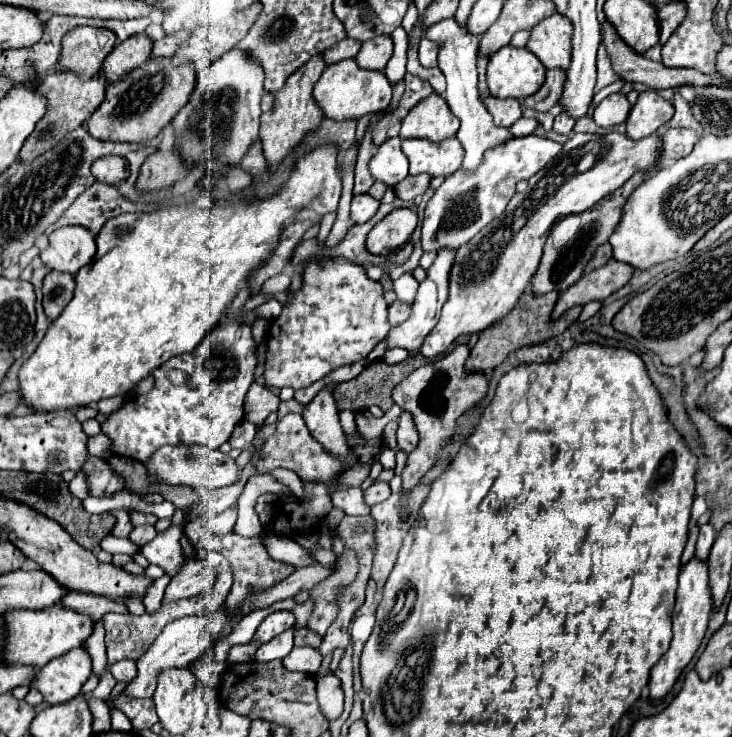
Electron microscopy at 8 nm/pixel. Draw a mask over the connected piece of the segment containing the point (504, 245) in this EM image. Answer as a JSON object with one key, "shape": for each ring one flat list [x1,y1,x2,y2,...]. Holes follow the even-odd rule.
{"shape":[[617,132,605,136,573,134,563,144,561,152,543,170,529,178,527,190,517,192,499,218,489,222,475,238,471,238,471,242,457,250,455,270,451,270,449,300,443,306,437,326,427,334,419,352,425,358,435,358,443,354,457,336,481,332,501,320,515,306,519,294,529,288,551,226,569,214,591,208,603,196,623,186,637,170,645,170,657,160,657,134,641,140,631,140],[585,156,591,166,581,170,579,164]]}

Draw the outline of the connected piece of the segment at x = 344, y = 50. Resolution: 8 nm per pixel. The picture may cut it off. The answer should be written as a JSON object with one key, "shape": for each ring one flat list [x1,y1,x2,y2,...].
{"shape":[[345,38,343,42,335,44,335,48,325,50,325,62,327,64,335,64,337,60,343,60,343,58,355,58,357,52,359,52,359,48,361,48,361,42,359,40]]}

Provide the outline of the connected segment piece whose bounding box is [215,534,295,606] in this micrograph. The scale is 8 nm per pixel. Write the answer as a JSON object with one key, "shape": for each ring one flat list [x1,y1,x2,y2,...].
{"shape":[[225,534,225,536,215,536,215,538,217,538,215,546,219,548,217,552,229,560,231,570,233,570,233,588,225,600,227,606,235,606,235,602,239,602,239,598,243,598,243,594,247,594,247,590,263,590,275,582,281,582,283,578,287,578,289,574,295,572,295,566,277,562,269,556,263,536,245,538,239,534]]}

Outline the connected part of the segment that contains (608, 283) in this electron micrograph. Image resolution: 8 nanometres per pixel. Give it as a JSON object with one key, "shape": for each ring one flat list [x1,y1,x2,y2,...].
{"shape":[[611,258,607,264,587,272,583,278,579,278,579,282,561,292,553,310,553,318,559,318,565,310,577,304,587,304,589,300,605,300,615,290,623,288,631,280,631,276,631,264]]}

